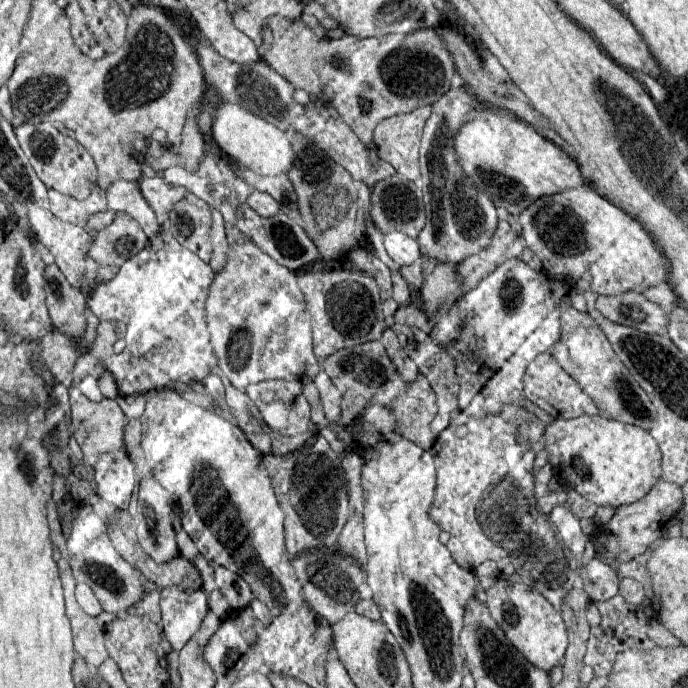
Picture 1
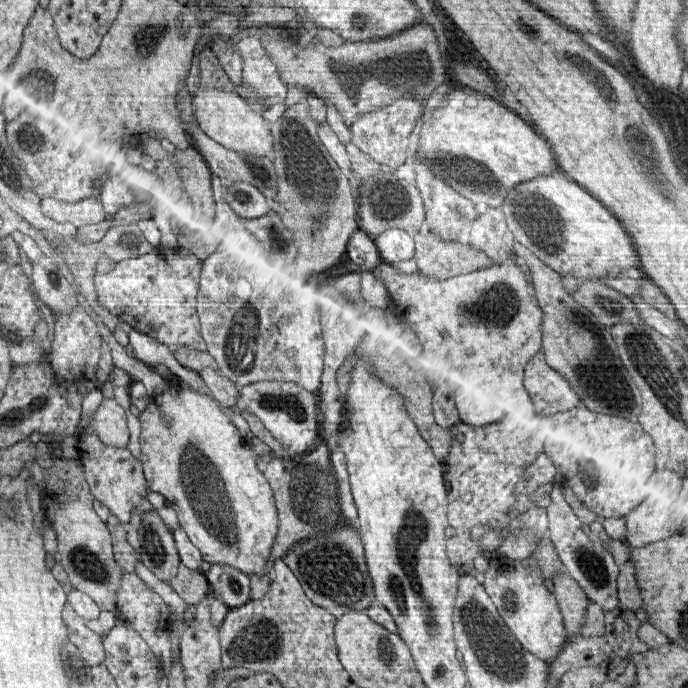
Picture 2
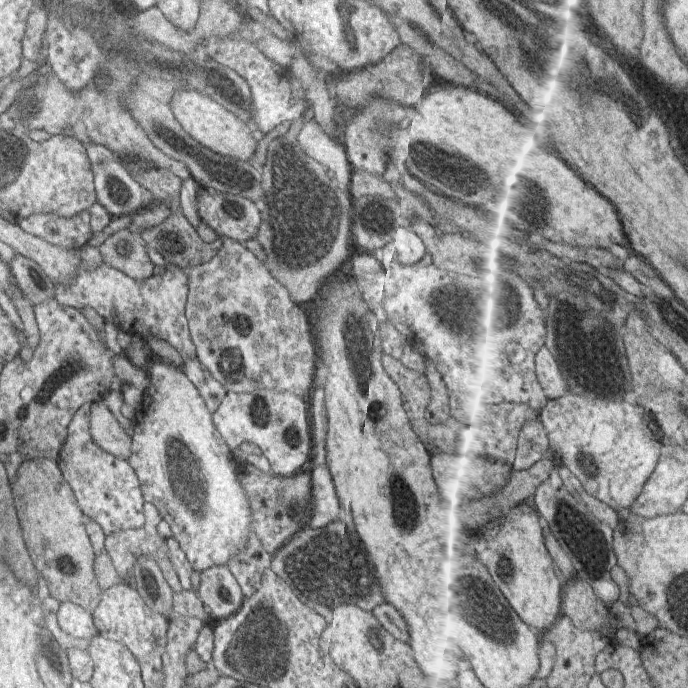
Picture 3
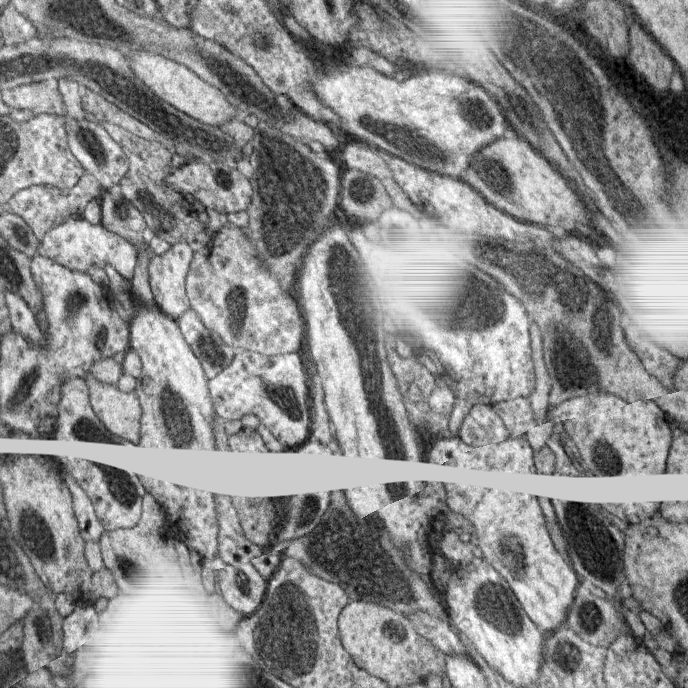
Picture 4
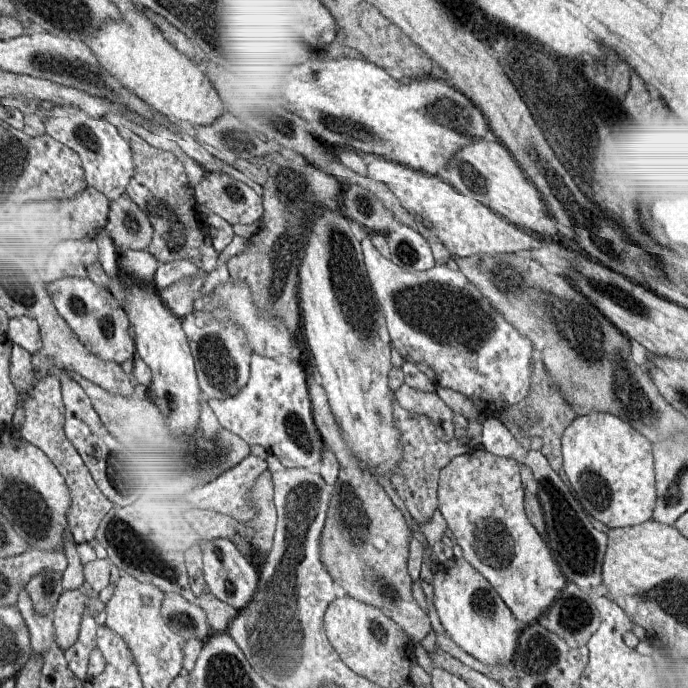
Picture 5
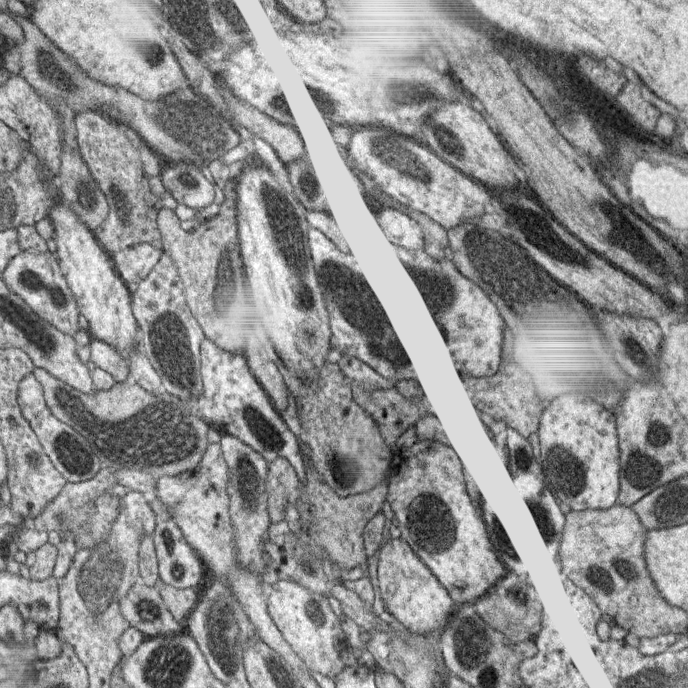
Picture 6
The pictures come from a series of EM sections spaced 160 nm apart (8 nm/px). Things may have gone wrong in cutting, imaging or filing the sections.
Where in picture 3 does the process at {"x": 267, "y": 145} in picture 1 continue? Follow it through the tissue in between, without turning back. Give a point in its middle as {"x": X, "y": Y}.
{"x": 212, "y": 125}

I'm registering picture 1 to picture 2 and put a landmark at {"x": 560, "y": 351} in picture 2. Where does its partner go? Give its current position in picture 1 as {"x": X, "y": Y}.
{"x": 564, "y": 353}

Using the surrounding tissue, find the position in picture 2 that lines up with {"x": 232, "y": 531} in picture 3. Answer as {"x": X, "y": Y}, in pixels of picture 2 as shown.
{"x": 239, "y": 518}

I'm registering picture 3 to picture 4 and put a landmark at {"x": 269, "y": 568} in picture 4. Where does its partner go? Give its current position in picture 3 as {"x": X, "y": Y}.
{"x": 247, "y": 574}

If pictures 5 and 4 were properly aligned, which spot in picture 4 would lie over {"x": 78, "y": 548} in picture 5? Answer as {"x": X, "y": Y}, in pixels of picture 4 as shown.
{"x": 72, "y": 567}

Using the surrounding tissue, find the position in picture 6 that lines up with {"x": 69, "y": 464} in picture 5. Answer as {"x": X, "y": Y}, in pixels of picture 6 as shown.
{"x": 22, "y": 444}

